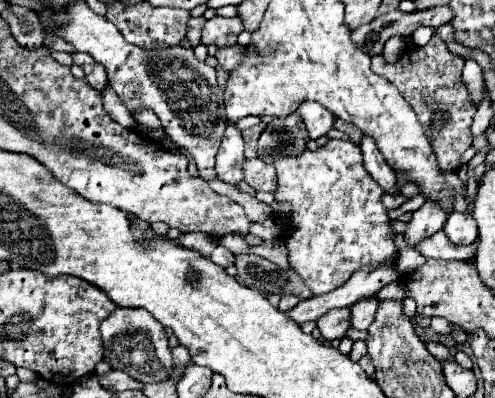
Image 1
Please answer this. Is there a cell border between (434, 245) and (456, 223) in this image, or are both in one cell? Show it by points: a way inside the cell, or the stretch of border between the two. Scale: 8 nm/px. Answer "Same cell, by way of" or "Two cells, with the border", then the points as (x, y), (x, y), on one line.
Two cells, with the border (443, 229), (443, 232), (445, 232), (447, 238), (449, 238), (449, 240), (453, 244), (459, 246), (470, 246)

